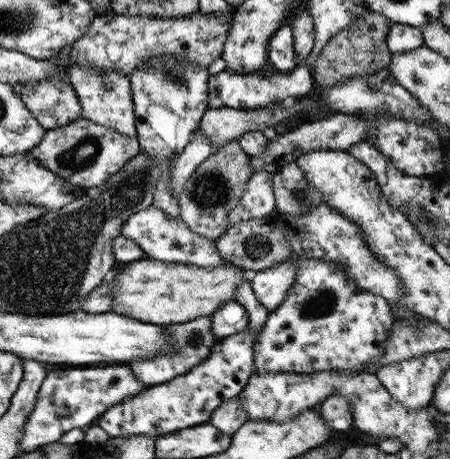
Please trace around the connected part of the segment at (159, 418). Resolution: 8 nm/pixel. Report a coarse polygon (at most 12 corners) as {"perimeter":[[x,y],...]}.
{"perimeter":[[255,333],[219,340],[202,363],[108,409],[110,438],[210,421],[255,369]]}

